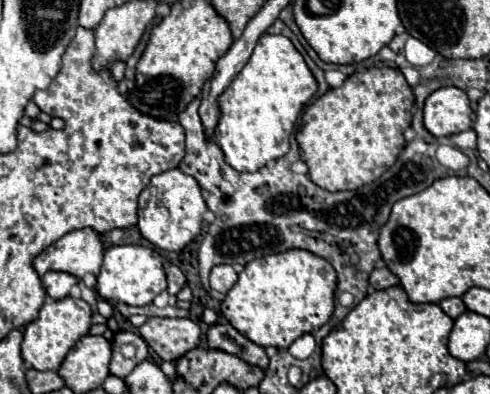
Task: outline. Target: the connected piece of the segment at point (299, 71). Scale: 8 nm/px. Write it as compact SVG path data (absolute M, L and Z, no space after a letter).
M262 34L242 72L232 80L232 84L218 98L220 120L212 132L212 138L222 148L224 160L238 172L256 172L266 162L282 158L290 150L288 140L294 130L294 124L302 108L308 104L308 100L314 94L316 94L316 80L308 70L302 54L294 48L294 44L280 34Z

